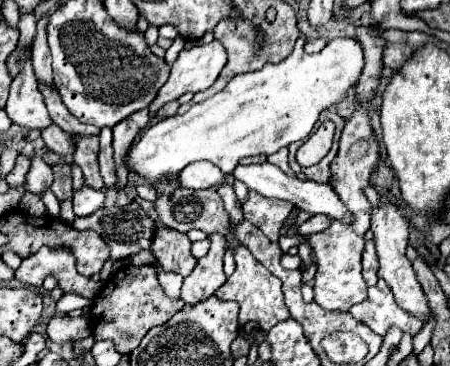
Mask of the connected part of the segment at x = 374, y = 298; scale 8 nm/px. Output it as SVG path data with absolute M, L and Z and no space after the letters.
M379 279L375 287L369 287L369 297L363 303L353 305L349 313L381 337L385 337L385 333L391 327L399 327L403 333L409 333L409 335L417 335L423 327L421 319L417 319L409 311L403 311L395 303L393 293L389 291L383 279Z

